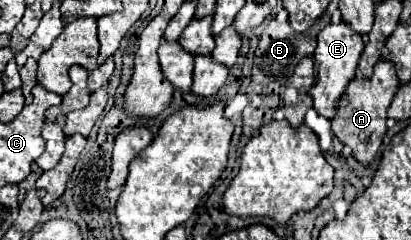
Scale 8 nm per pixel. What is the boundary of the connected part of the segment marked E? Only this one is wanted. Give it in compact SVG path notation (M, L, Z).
M329 23L319 35L317 35L317 47L313 53L313 61L315 61L315 69L317 69L317 79L309 89L309 95L313 99L313 109L325 117L325 119L333 119L335 109L339 99L345 95L347 83L357 75L357 63L359 57L363 53L363 39L351 31L351 27L347 23Z

